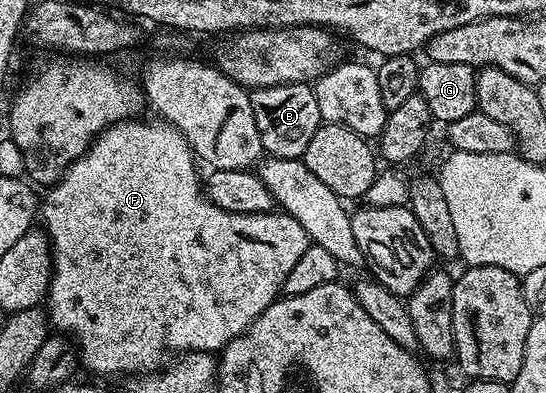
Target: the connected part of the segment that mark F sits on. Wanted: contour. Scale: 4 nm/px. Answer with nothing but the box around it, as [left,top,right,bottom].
[39,117,311,377]

